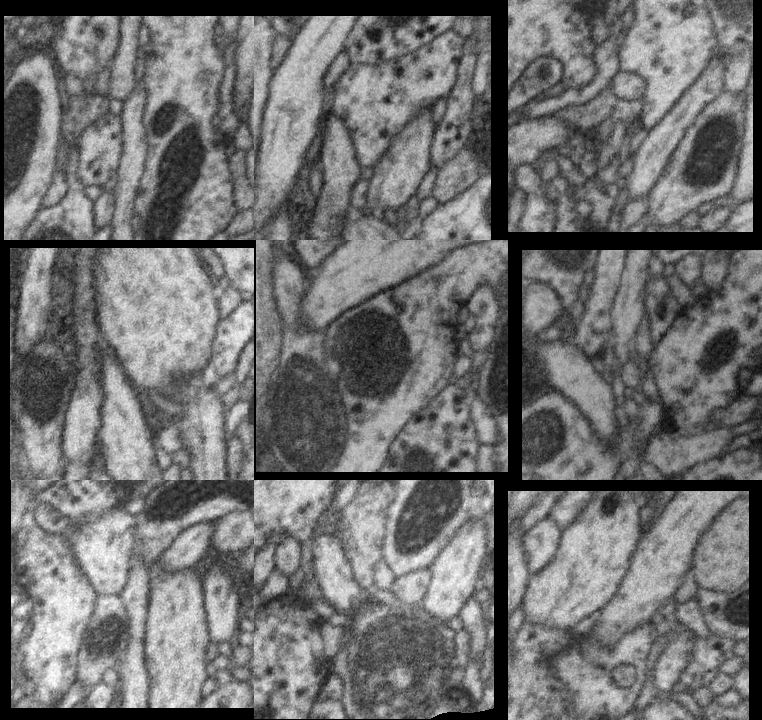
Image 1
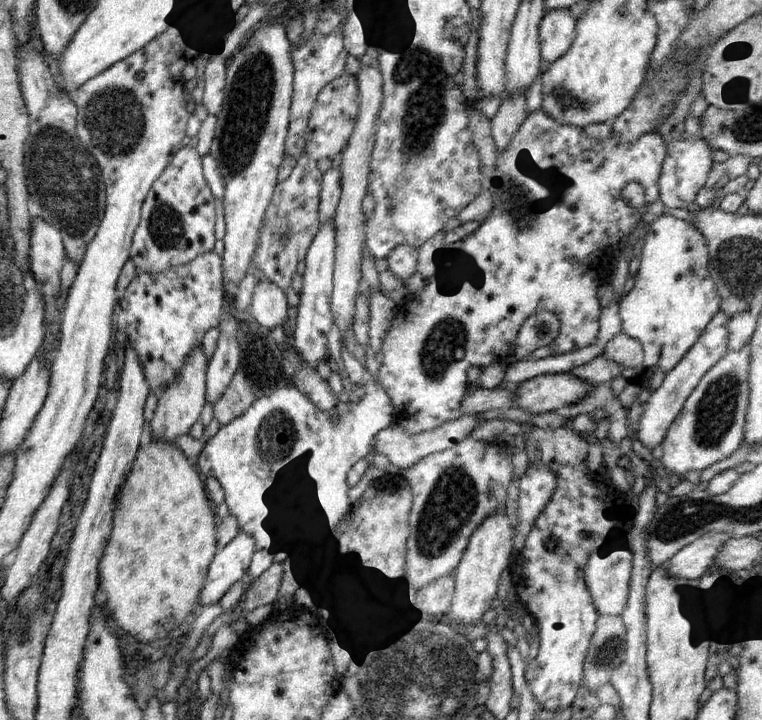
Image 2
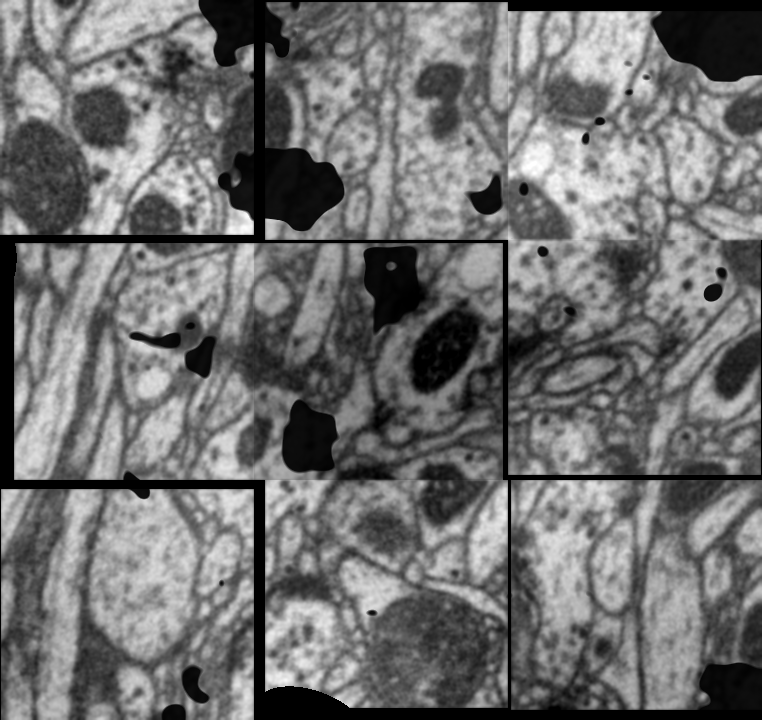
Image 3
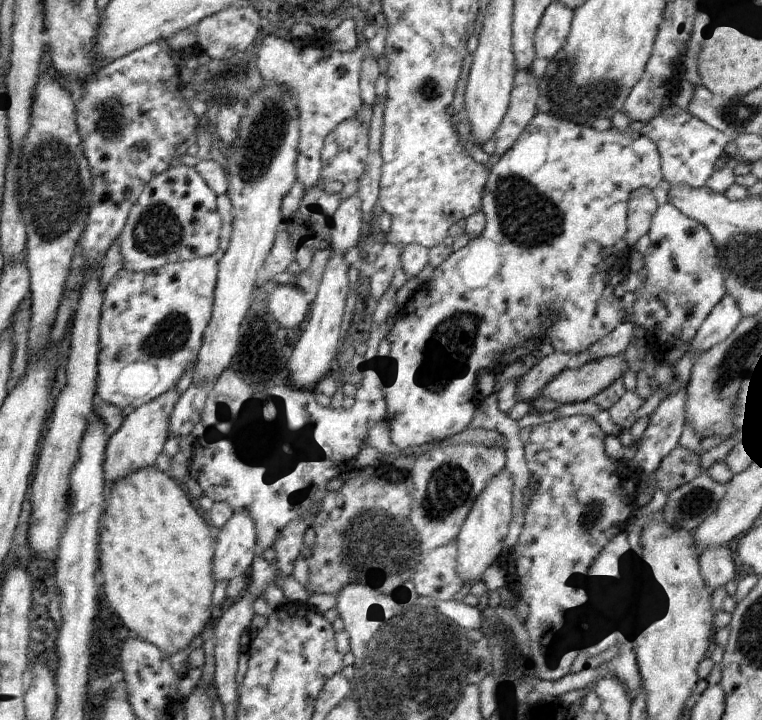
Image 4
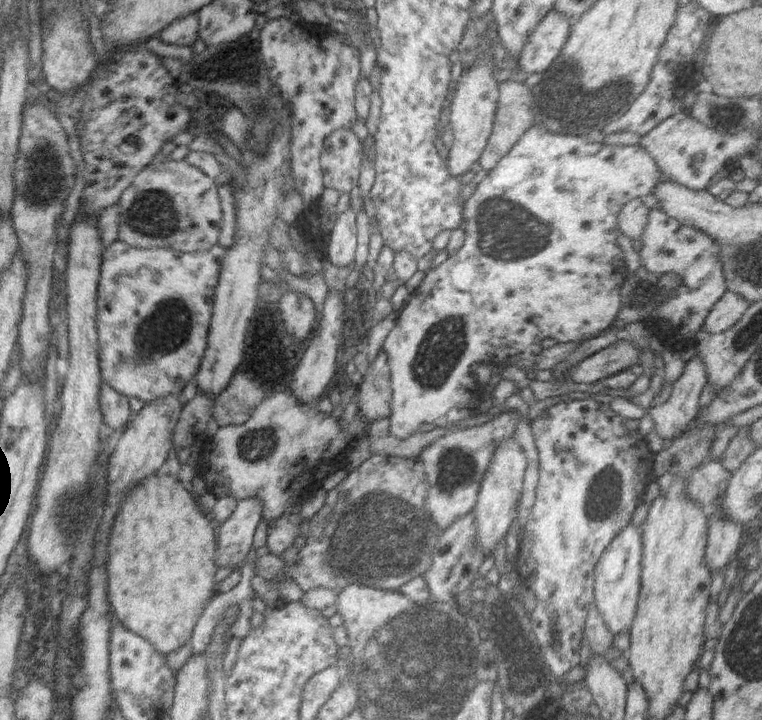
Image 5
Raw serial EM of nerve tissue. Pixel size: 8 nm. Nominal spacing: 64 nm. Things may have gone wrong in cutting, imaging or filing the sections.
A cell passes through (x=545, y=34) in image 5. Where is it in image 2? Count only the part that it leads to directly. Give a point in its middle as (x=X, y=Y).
(x=556, y=38)

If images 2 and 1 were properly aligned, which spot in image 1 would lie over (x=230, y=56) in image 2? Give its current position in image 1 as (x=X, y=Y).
(x=502, y=305)

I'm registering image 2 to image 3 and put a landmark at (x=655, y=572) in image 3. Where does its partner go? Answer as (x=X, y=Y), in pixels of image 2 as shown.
(x=655, y=582)

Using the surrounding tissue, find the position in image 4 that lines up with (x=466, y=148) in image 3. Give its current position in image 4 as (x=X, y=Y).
(x=451, y=157)

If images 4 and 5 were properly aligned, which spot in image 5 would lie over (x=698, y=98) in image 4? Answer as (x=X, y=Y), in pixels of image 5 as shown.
(x=706, y=103)

